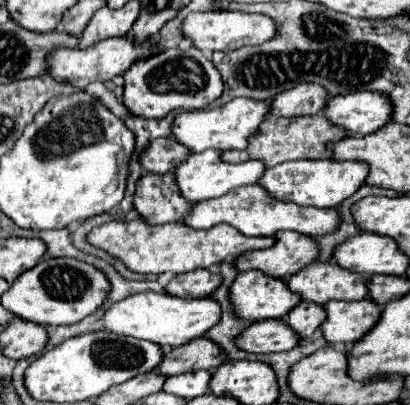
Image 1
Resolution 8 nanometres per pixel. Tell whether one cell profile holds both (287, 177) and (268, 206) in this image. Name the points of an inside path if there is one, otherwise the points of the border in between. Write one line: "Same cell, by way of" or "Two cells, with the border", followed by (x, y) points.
Two cells, with the border (259, 183), (269, 193), (269, 196), (274, 196), (277, 200), (280, 201), (287, 201), (297, 203), (298, 205), (312, 206), (317, 208), (338, 207)

